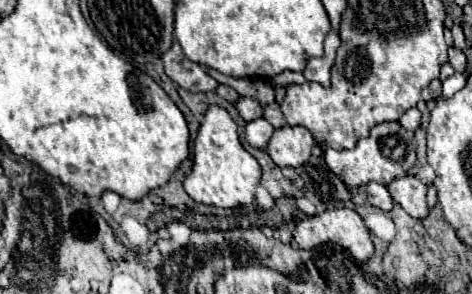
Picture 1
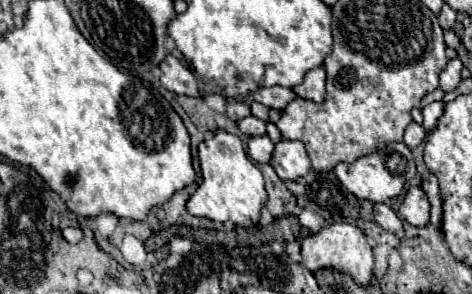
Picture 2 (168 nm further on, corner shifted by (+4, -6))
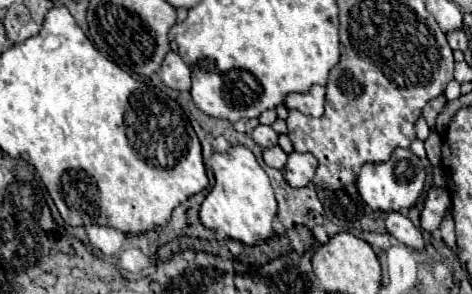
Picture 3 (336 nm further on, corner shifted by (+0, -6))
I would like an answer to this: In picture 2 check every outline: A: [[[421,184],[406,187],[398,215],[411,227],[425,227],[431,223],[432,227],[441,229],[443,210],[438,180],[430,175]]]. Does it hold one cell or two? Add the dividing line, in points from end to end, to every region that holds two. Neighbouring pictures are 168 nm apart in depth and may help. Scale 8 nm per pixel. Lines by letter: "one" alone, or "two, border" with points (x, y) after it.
A: two, border (421, 186), (421, 190), (429, 202), (430, 222)

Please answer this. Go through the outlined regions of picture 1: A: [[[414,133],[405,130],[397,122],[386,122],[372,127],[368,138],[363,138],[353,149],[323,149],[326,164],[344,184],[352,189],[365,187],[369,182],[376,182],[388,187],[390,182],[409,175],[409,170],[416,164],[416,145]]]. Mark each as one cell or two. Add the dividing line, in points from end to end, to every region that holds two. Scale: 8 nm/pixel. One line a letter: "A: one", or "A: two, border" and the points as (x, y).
A: one

